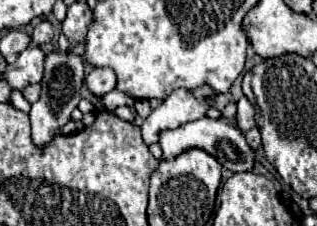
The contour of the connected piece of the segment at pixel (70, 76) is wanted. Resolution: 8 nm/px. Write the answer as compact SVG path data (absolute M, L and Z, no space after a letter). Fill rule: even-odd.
M51 52L45 58L45 76L41 82L41 98L31 104L31 138L35 142L37 148L45 148L47 142L51 142L51 138L59 136L63 126L69 122L69 114L73 108L77 108L79 100L81 100L81 90L83 86L83 58L75 56L71 52L61 54L61 52Z

